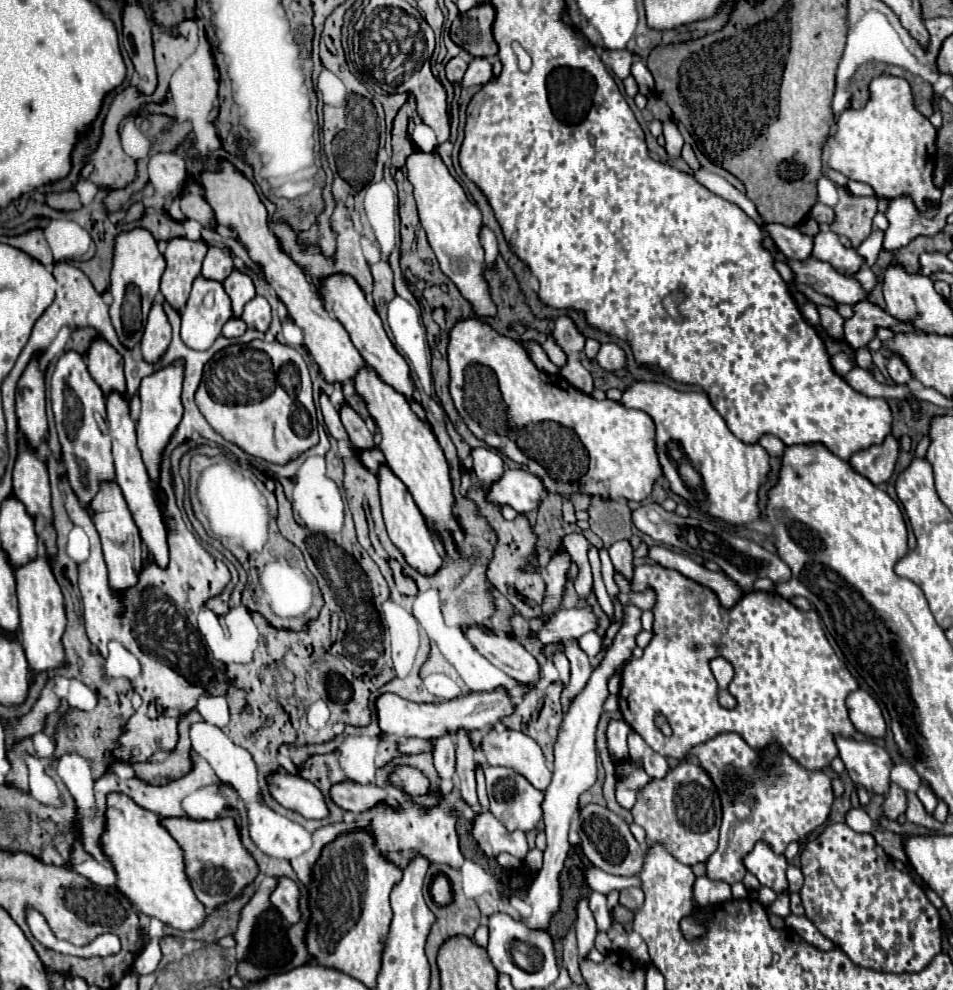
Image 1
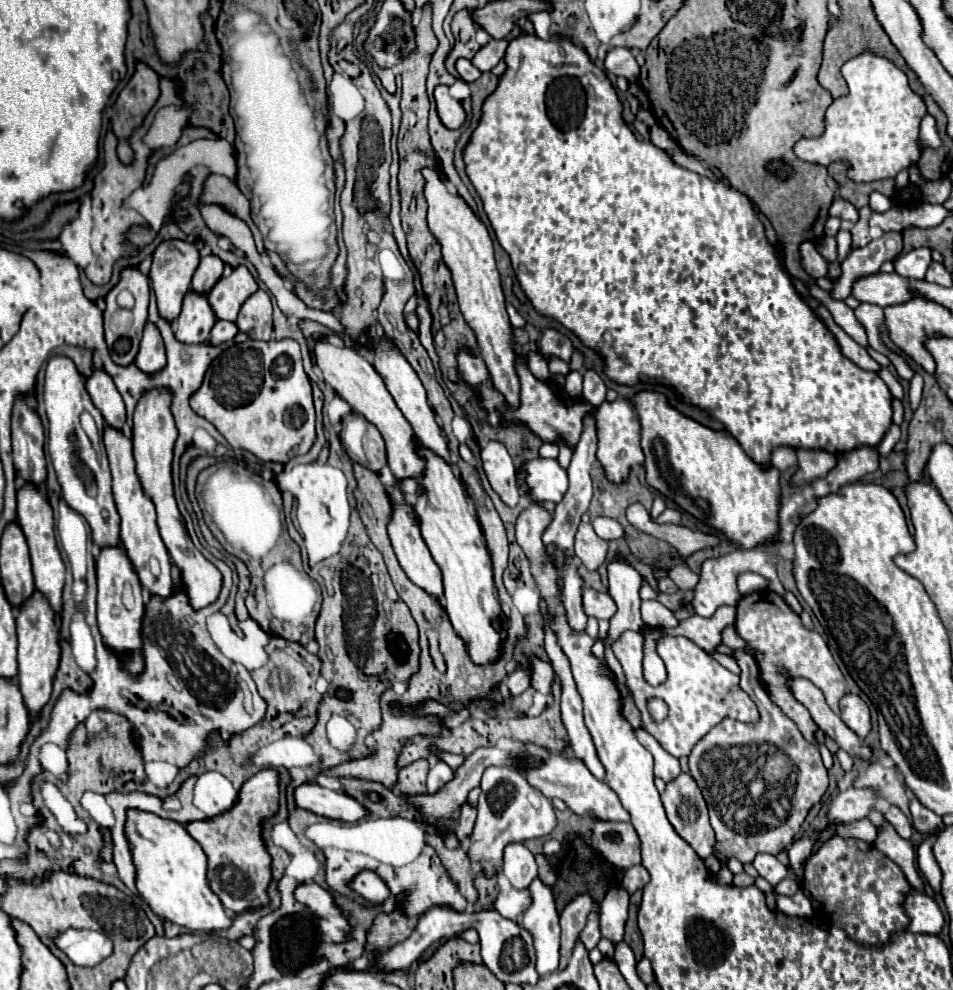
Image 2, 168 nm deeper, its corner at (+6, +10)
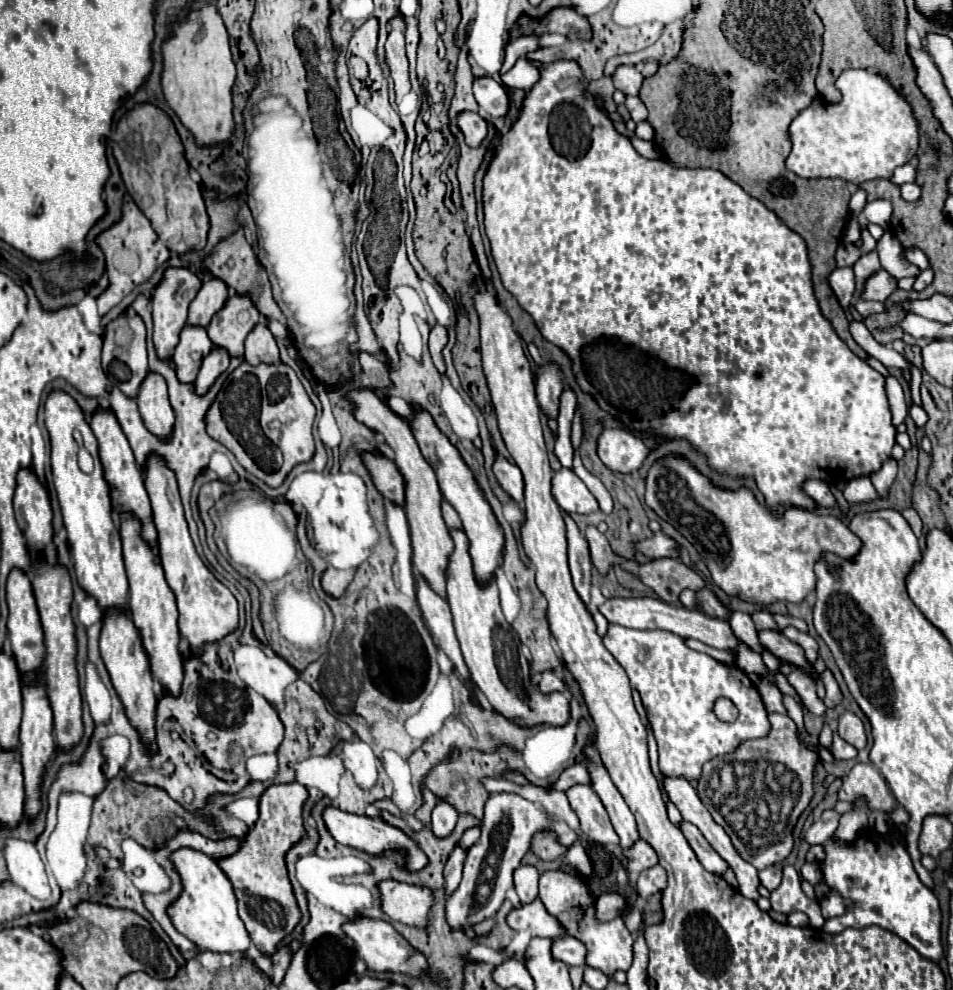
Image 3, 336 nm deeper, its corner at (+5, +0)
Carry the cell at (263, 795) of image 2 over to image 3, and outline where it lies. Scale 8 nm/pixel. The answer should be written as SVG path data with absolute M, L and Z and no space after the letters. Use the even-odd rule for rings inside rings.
M298 782L270 786L260 798L260 818L242 840L240 850L234 856L218 862L218 866L224 870L234 886L238 912L246 924L252 942L266 956L276 952L280 942L292 934L302 918L284 858L286 852L306 836L302 820L302 808L306 800L308 792Z

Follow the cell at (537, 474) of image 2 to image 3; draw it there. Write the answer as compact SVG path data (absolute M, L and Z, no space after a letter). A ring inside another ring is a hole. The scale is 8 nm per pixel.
M562 468L552 478L552 494L558 506L570 514L588 514L598 512L598 500L586 488L586 484L568 468Z

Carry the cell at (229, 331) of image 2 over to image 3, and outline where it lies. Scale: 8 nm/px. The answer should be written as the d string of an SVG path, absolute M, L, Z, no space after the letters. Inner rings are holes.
M212 350L200 366L198 378L194 382L194 392L198 396L204 396L212 388L216 378L228 368L228 364L230 364L230 356L226 354L226 350Z

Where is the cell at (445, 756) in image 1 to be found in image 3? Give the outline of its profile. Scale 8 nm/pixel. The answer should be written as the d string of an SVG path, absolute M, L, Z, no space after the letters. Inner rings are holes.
M438 802L432 812L432 832L436 838L448 838L454 832L458 812L448 802Z

